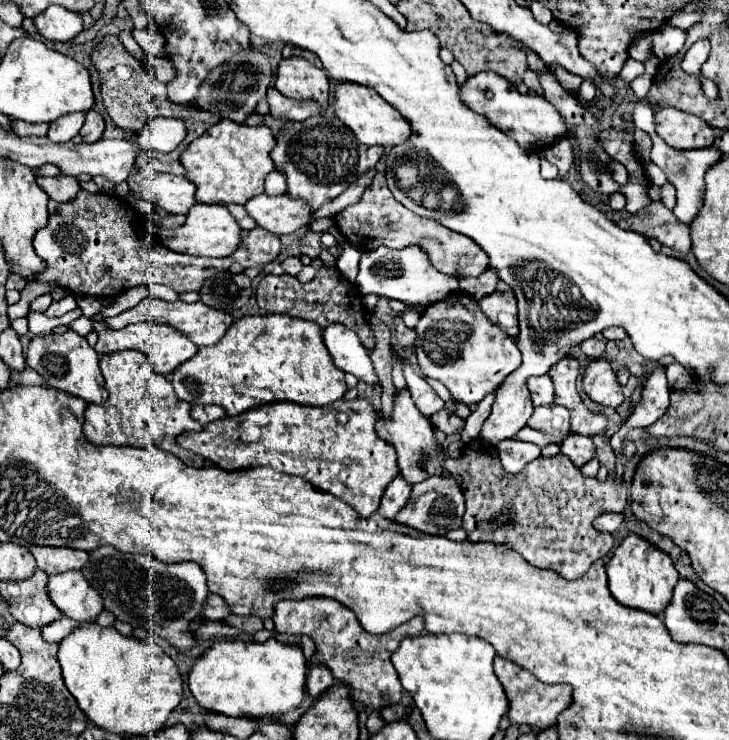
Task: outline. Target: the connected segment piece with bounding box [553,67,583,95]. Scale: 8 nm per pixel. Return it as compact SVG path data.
M557 67L557 69L553 71L553 75L555 75L555 79L561 83L561 87L563 87L565 91L569 91L571 95L577 95L579 85L583 83L583 79L579 79L579 75L571 75L569 71L563 71L563 67Z

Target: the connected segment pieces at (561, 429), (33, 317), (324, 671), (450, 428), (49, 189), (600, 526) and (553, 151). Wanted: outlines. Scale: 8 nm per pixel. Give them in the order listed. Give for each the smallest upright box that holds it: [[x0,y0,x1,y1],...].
[[531,403,569,439],[27,307,83,335],[307,665,335,699],[429,409,463,435],[37,175,79,203],[593,513,623,533],[543,137,575,177]]

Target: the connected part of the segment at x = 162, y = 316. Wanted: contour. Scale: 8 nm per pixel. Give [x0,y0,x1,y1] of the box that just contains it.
[105,297,233,345]

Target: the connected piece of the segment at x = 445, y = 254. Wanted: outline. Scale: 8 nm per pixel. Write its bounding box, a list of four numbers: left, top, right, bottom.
[335,171,487,277]

